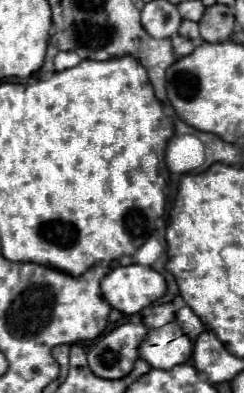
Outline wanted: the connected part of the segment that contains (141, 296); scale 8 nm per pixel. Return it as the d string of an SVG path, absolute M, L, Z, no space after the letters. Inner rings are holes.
M126 265L112 269L100 283L108 303L126 313L138 313L166 293L164 277L146 265Z

